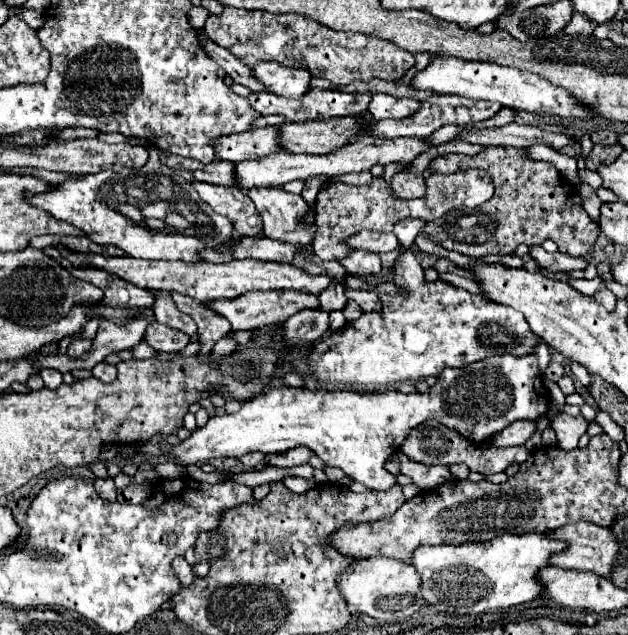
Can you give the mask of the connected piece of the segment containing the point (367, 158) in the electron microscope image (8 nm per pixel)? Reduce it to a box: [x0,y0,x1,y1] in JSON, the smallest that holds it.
[235,136,435,190]

